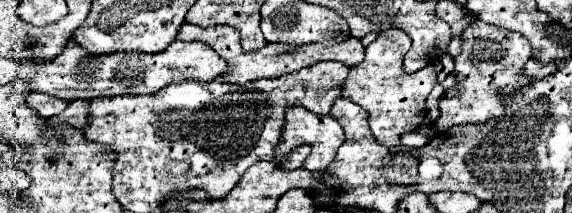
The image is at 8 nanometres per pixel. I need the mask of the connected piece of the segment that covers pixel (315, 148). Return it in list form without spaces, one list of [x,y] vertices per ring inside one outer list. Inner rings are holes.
[[[304,113],[304,119],[288,119],[286,127],[282,131],[278,157],[284,157],[294,149],[296,145],[310,143],[312,145],[312,157],[304,161],[304,169],[326,173],[328,165],[334,161],[338,147],[344,141],[344,133],[334,117],[328,115],[328,119],[312,119],[312,113]]]

